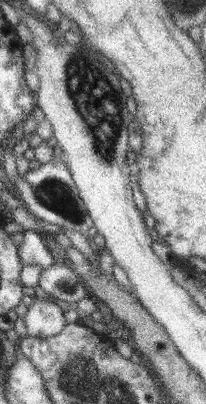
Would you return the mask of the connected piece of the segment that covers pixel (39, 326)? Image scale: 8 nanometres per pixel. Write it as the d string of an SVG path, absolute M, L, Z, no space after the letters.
M39 299L29 305L27 315L24 317L27 335L46 338L61 333L66 325L65 312L53 299Z

